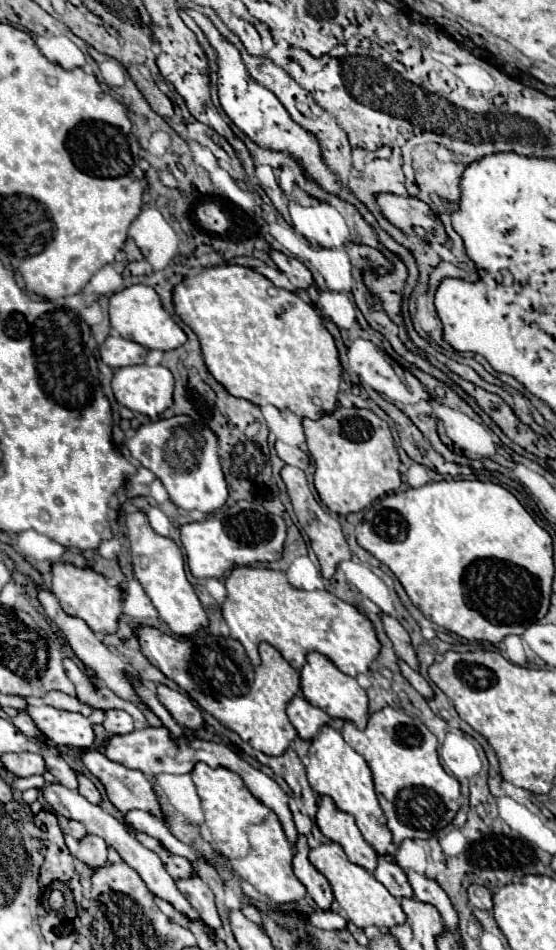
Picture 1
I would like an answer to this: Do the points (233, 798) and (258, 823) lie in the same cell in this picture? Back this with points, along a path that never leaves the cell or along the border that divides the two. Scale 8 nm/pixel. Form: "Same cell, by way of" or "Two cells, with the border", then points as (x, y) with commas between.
Same cell, by way of (248, 809)

